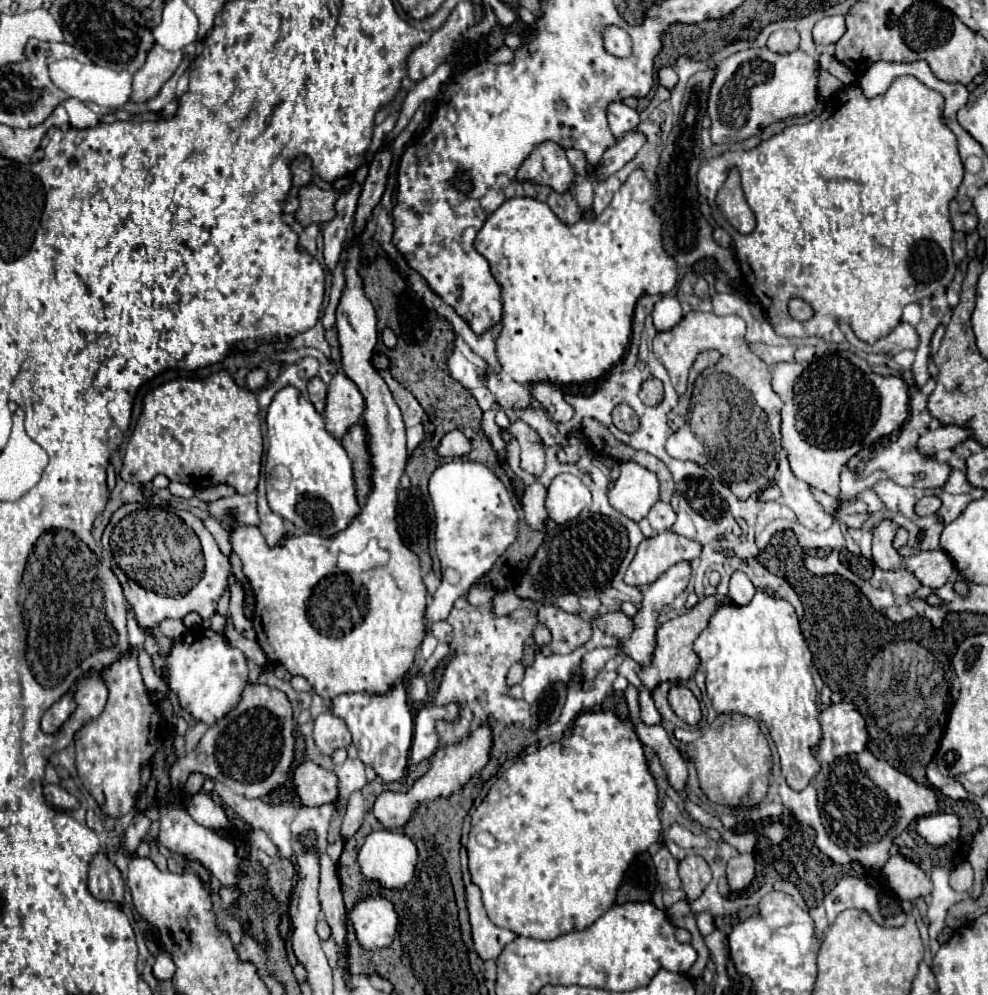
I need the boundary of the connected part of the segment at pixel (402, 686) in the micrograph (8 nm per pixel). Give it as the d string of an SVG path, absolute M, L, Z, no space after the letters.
M414 669L408 675L392 685L392 689L384 695L370 695L370 693L352 693L352 695L338 695L330 699L332 713L346 721L352 743L358 747L358 759L376 771L376 775L384 783L400 781L404 777L408 765L408 751L412 741L412 715L406 705L406 681L414 675Z

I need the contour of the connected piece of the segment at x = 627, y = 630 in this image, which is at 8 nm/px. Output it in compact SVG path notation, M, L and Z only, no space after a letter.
M612 611L612 613L606 613L606 615L598 615L596 625L600 625L600 629L606 635L612 635L616 641L628 639L630 633L632 633L632 619L626 617L622 611Z

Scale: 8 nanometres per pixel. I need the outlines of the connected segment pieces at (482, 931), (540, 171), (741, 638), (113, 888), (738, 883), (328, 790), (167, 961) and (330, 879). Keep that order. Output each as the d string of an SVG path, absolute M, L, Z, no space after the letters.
M470 883L466 887L466 905L470 913L470 925L472 925L472 939L474 939L474 949L482 959L496 959L506 943L510 943L516 935L508 929L496 927L482 905L482 895L480 889Z
M556 143L538 145L518 171L518 179L550 185L556 191L568 191L574 181L574 171L566 153Z
M758 591L754 599L744 607L722 605L712 615L708 627L694 641L694 651L698 653L702 669L706 671L706 687L712 707L718 713L742 713L754 721L764 721L770 729L770 737L776 743L782 775L794 791L802 791L820 771L820 761L816 759L814 749L820 745L822 729L818 721L820 711L816 707L816 687L810 673L812 653L800 633L794 607L784 599L772 597L768 591Z
M98 853L90 863L88 887L96 899L108 899L114 903L122 903L124 897L124 881L118 867L104 855Z
M752 853L738 855L728 861L726 867L728 885L732 891L744 891L756 877L756 859Z
M304 761L296 767L292 785L298 791L302 805L320 807L324 803L334 803L338 797L338 779L334 771L328 771L314 761Z
M160 947L160 953L156 955L156 965L154 965L154 975L156 975L158 979L172 979L174 971L176 971L176 965L174 965L172 957L168 955L168 951L164 951L164 949Z
M326 853L320 854L320 885L318 885L318 895L320 895L320 905L326 915L326 921L332 929L332 939L340 947L340 967L346 969L346 957L344 957L344 945L346 945L346 909L342 901L342 891L340 891L340 879L336 875L336 865Z

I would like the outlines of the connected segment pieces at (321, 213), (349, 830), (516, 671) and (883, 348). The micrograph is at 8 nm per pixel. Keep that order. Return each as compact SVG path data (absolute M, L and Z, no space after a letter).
M306 185L300 189L300 209L296 213L298 221L302 225L310 223L328 223L336 217L334 203L336 203L336 191L334 189L320 189L316 185Z
M354 791L348 799L348 809L346 809L346 815L344 815L344 821L342 821L342 837L344 839L350 839L358 831L358 827L362 825L364 813L366 813L364 797L362 797L360 791Z
M522 663L512 665L506 677L508 686L518 685L518 683L522 681L522 677L524 677L524 667L522 667Z
M900 323L894 331L890 331L886 337L880 337L872 345L862 345L868 353L894 353L902 349L916 349L918 347L918 335L916 329L908 323Z

